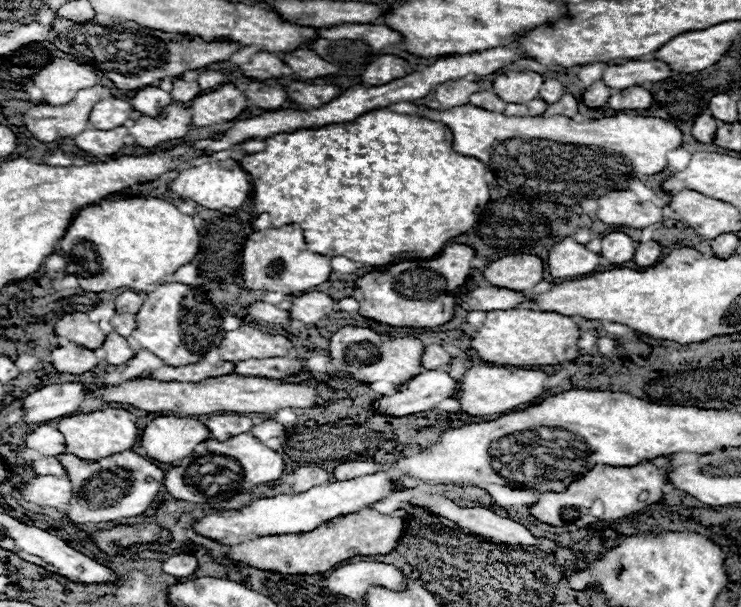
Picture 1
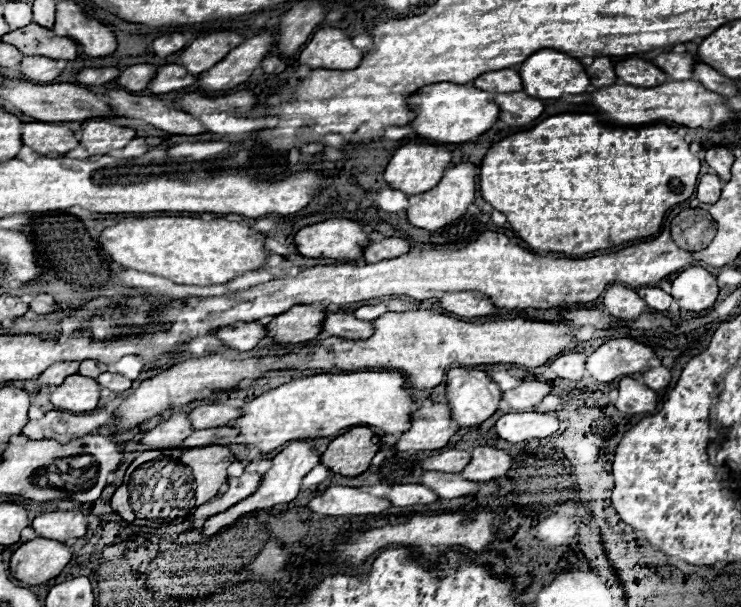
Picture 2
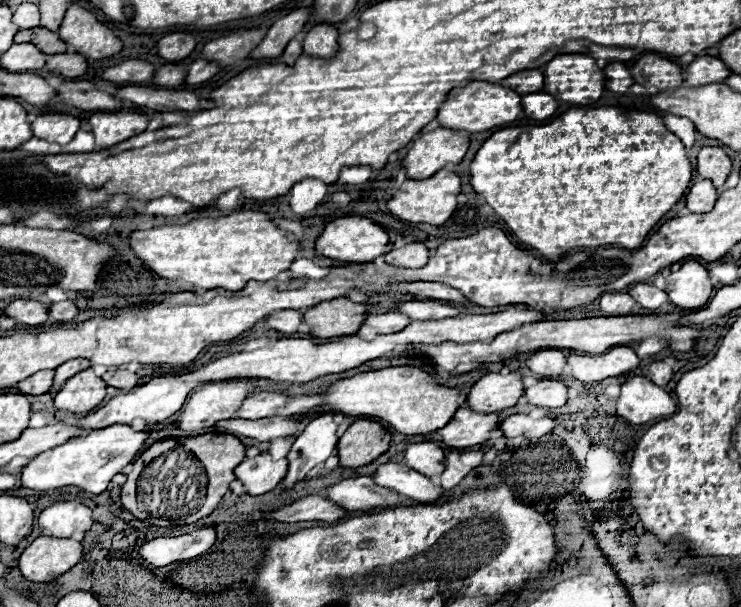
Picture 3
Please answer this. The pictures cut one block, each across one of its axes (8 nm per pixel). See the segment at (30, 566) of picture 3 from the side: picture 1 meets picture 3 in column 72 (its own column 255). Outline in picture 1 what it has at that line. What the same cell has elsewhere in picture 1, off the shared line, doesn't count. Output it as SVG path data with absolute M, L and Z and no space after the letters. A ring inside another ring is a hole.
M364 508L356 514L340 516L320 524L312 532L300 534L282 534L282 536L262 536L258 540L242 542L230 548L228 556L240 564L256 566L270 572L282 574L316 574L334 568L336 564L352 558L352 556L372 556L372 554L388 554L398 548L400 536L408 522L410 514L406 510L396 510L394 514L380 514L374 508Z

